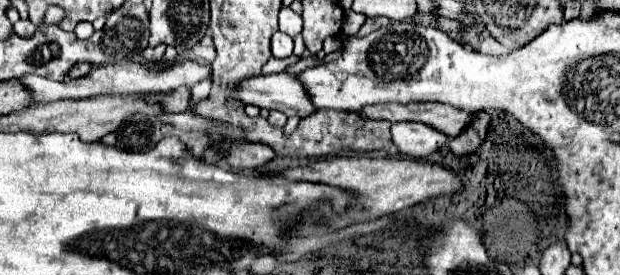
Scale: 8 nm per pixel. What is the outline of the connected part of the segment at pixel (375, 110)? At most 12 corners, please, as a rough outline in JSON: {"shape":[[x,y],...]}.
{"shape":[[378,103],[364,119],[418,121],[456,137],[474,119],[444,103]]}

